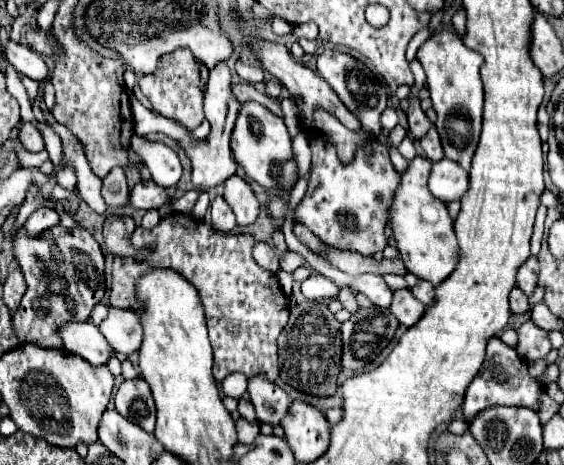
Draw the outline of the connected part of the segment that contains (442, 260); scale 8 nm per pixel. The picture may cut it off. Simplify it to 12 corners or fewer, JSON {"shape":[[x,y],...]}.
{"shape":[[415,157],[389,221],[407,269],[437,287],[459,263],[447,203]]}

